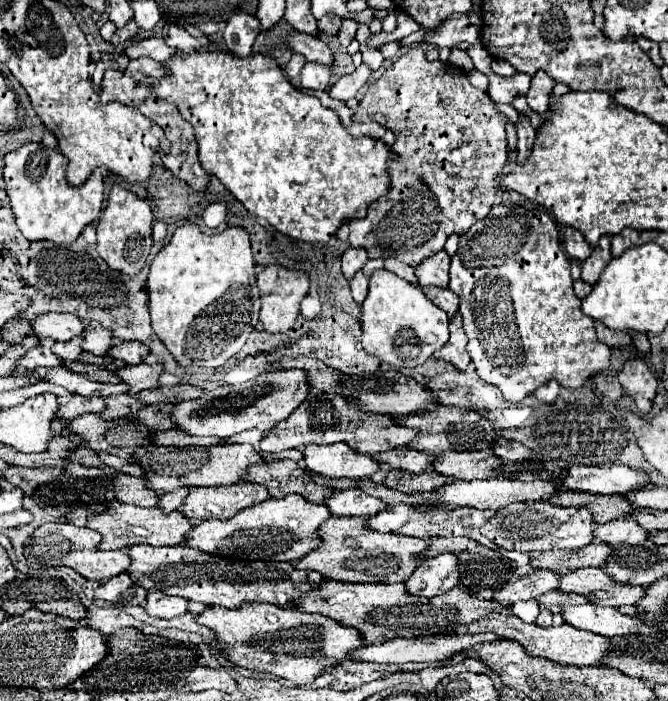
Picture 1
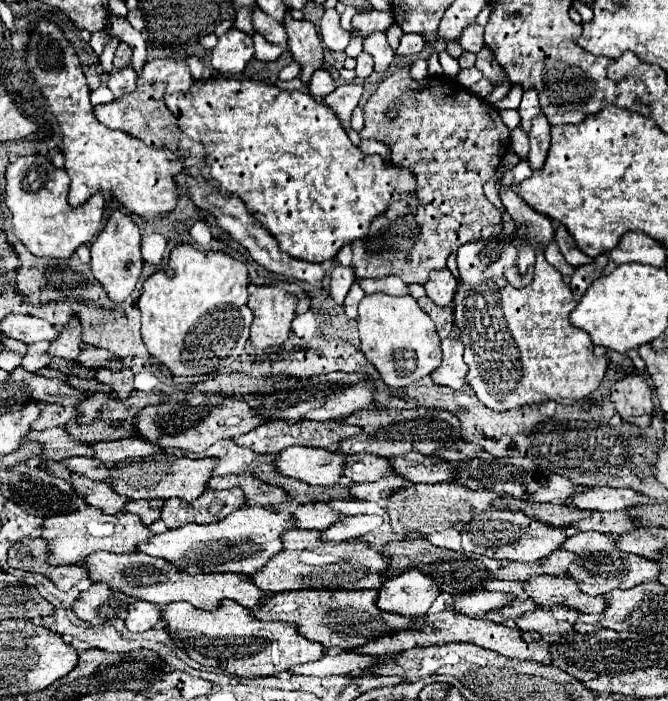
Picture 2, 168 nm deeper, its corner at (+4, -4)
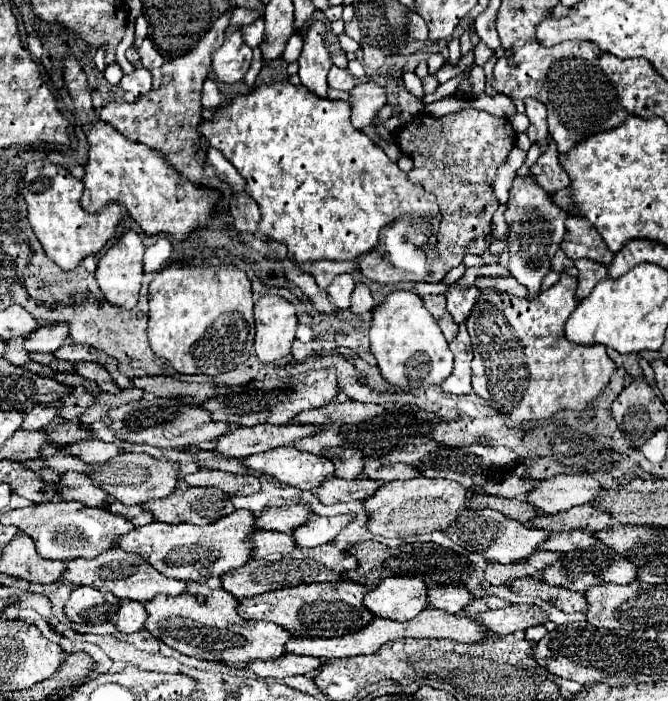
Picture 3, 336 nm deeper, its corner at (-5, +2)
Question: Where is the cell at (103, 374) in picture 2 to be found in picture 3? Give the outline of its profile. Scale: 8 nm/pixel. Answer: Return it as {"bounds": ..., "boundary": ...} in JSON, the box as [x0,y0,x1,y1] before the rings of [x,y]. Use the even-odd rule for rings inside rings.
{"bounds":[74,362,120,394],"boundary":[[[78,362],[78,364],[74,364],[74,372],[84,376],[86,380],[96,382],[102,392],[108,392],[108,394],[118,394],[120,392],[120,388],[110,380],[110,374],[94,362]]]}

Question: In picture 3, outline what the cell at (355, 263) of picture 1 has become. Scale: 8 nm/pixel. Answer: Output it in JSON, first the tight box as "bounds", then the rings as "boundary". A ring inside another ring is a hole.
{"bounds":[328,274,354,310],"boundary":[[[340,274],[338,278],[334,278],[334,282],[328,286],[328,296],[332,300],[332,304],[338,310],[348,310],[350,308],[350,294],[354,290],[354,280],[350,274]]]}

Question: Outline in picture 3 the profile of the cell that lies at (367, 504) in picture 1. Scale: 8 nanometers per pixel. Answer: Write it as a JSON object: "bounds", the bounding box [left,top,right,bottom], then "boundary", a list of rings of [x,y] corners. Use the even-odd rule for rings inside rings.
{"bounds":[254,504,312,534],"boundary":[[[278,504],[278,506],[272,506],[270,510],[264,508],[254,518],[254,526],[258,526],[258,530],[274,530],[274,532],[286,532],[288,534],[290,530],[296,530],[298,526],[308,522],[310,518],[312,518],[312,512],[308,506]]]}

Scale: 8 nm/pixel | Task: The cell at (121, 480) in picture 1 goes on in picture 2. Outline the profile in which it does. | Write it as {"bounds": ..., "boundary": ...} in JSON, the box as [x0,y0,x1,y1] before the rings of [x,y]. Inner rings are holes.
{"bounds":[71,478,127,514],"boundary":[[[73,478],[71,480],[73,488],[87,500],[87,504],[107,512],[107,514],[119,514],[123,512],[123,506],[127,504],[125,496],[117,496],[117,492],[113,492],[109,488],[107,482],[95,482],[89,478]]]}

